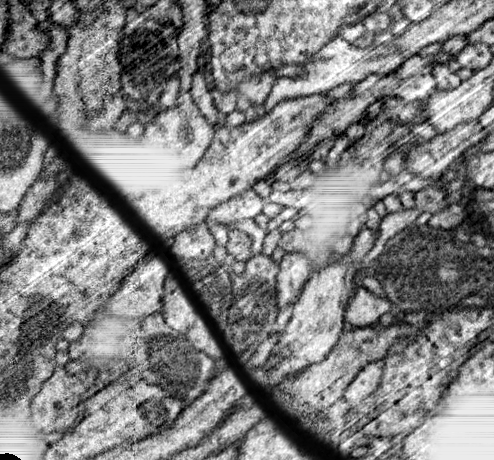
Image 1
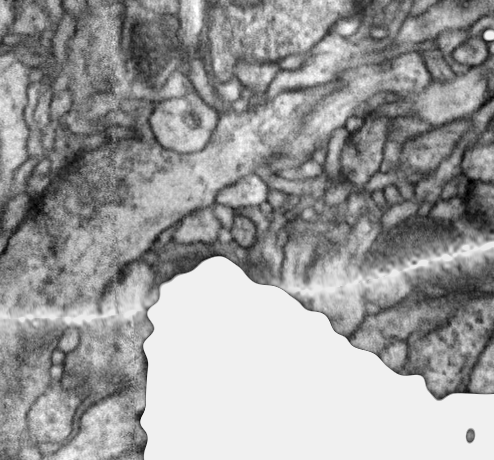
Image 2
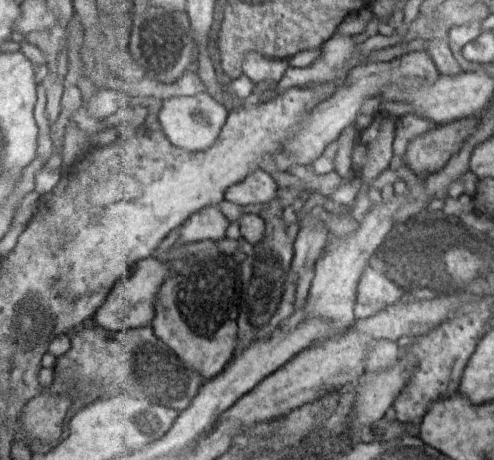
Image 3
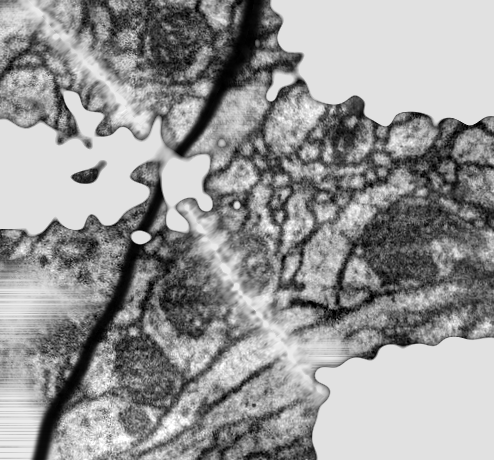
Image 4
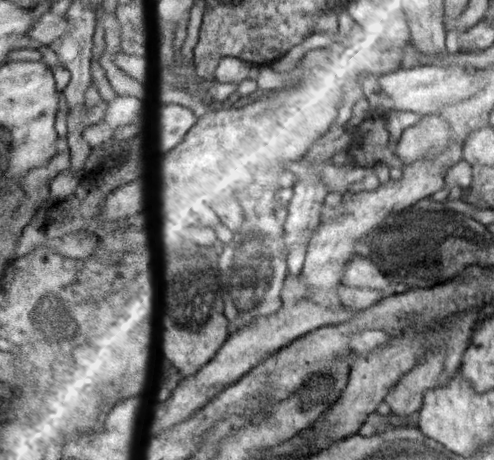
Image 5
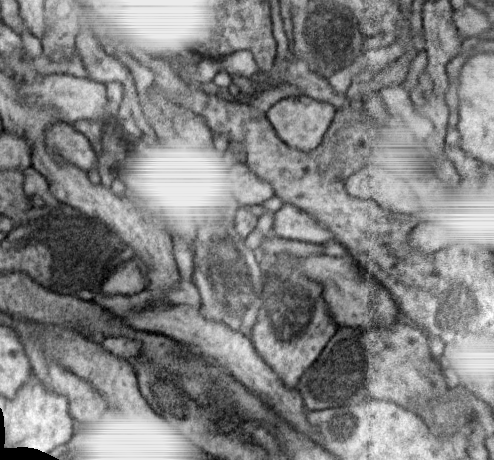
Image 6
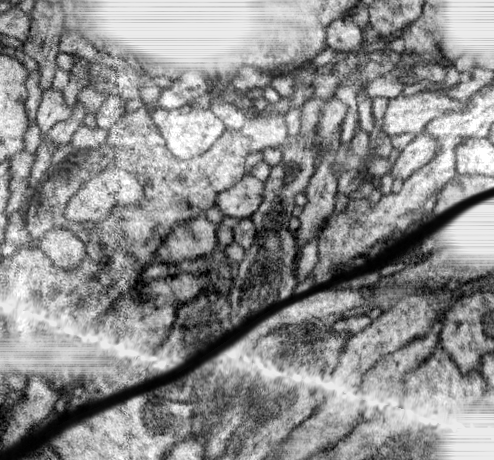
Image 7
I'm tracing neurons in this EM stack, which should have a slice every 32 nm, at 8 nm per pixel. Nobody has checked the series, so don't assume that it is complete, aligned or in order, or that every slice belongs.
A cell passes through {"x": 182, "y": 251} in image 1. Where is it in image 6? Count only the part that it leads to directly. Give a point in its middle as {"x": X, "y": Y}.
{"x": 289, "y": 223}

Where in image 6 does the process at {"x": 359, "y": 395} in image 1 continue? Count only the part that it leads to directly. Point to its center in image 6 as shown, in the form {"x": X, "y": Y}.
{"x": 124, "y": 348}

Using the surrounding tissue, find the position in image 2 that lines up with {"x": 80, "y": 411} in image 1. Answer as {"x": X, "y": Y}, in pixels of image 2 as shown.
{"x": 75, "y": 424}

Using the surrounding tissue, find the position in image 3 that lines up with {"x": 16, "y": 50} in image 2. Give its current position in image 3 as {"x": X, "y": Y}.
{"x": 25, "y": 48}

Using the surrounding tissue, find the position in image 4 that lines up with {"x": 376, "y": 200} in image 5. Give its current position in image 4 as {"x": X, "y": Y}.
{"x": 364, "y": 196}

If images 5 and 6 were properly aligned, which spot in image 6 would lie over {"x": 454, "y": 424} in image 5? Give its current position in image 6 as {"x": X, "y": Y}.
{"x": 38, "y": 431}

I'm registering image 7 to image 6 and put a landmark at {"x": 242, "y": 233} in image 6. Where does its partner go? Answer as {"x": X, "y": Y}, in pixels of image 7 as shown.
{"x": 249, "y": 246}

